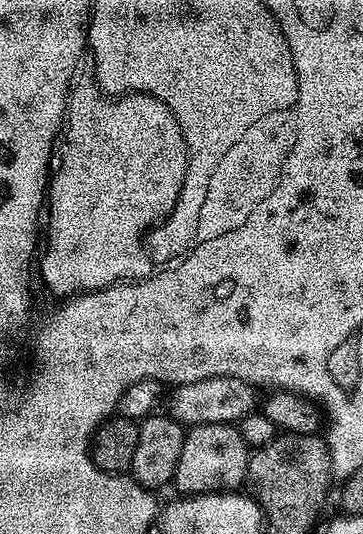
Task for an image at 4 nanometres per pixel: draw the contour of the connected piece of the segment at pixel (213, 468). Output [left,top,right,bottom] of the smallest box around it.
[172,424,251,494]

